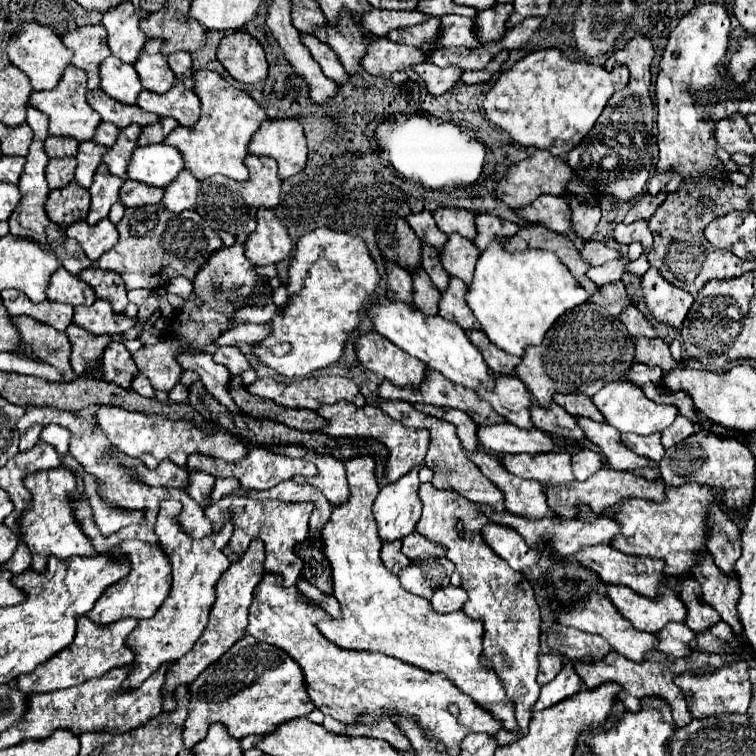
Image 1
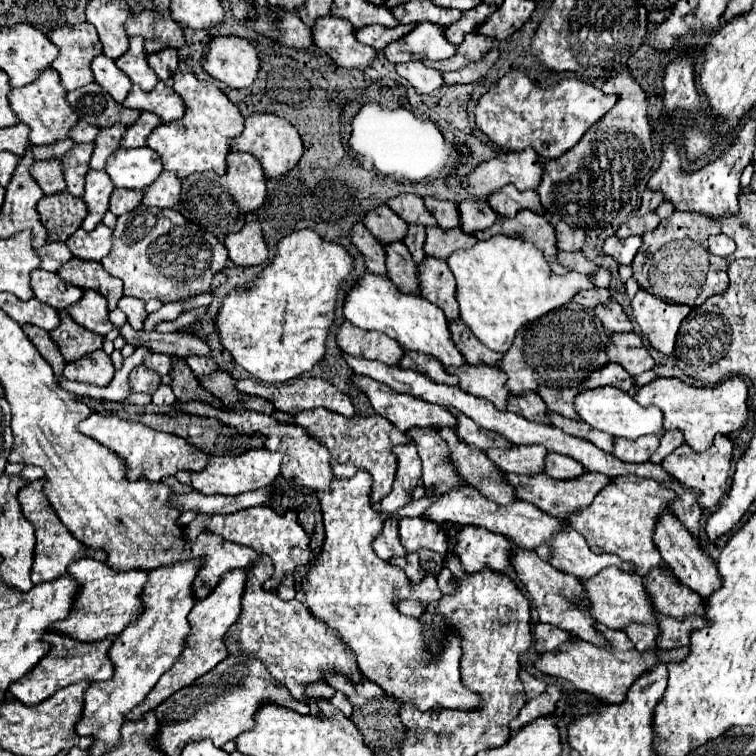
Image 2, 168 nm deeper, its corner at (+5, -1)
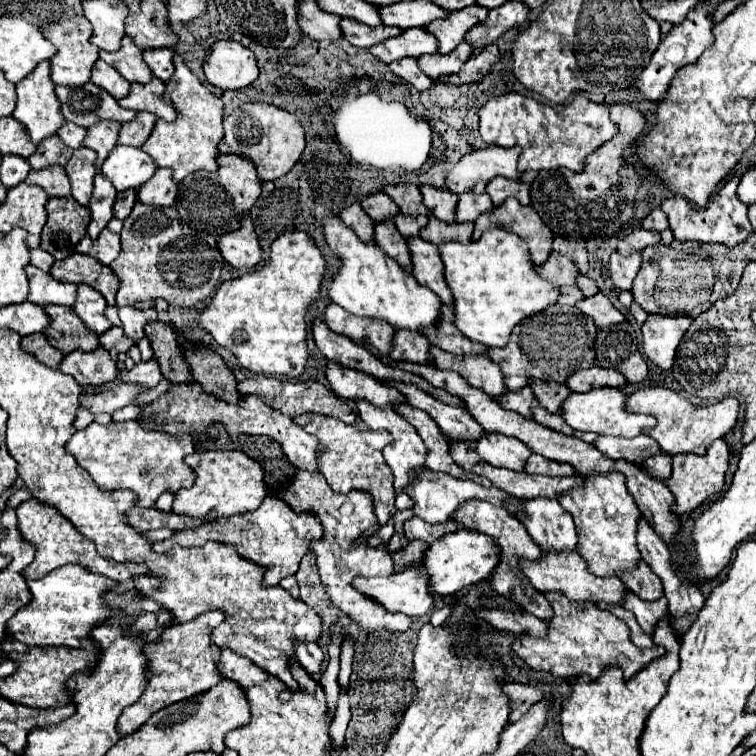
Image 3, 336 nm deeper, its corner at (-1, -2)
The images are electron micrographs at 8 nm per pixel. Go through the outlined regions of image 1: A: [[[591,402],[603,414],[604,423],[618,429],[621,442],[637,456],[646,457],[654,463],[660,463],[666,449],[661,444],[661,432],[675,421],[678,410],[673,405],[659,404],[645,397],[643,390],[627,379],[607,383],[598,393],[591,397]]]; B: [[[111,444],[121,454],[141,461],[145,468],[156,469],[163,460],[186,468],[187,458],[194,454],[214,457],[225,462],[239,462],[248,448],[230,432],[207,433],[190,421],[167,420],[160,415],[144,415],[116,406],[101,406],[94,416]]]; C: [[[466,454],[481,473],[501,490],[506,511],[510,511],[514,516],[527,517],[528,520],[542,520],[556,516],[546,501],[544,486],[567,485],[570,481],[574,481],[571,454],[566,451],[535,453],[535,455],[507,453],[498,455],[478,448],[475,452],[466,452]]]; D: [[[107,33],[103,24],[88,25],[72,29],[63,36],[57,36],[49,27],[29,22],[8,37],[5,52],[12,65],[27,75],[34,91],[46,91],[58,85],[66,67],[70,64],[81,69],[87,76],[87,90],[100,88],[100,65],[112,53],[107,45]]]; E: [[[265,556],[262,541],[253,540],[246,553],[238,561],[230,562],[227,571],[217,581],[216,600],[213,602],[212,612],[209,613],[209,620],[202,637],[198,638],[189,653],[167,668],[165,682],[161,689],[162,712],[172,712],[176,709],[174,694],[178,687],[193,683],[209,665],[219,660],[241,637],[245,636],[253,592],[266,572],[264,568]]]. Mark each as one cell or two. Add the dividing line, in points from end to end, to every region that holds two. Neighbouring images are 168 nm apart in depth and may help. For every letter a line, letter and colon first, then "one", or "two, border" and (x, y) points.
A: two, border (660, 432), (645, 435), (633, 432), (621, 434)
B: one
C: two, border (499, 455), (500, 462), (511, 473), (523, 478), (537, 480), (544, 485)
D: two, border (60, 36), (62, 42), (72, 53), (70, 63)
E: one

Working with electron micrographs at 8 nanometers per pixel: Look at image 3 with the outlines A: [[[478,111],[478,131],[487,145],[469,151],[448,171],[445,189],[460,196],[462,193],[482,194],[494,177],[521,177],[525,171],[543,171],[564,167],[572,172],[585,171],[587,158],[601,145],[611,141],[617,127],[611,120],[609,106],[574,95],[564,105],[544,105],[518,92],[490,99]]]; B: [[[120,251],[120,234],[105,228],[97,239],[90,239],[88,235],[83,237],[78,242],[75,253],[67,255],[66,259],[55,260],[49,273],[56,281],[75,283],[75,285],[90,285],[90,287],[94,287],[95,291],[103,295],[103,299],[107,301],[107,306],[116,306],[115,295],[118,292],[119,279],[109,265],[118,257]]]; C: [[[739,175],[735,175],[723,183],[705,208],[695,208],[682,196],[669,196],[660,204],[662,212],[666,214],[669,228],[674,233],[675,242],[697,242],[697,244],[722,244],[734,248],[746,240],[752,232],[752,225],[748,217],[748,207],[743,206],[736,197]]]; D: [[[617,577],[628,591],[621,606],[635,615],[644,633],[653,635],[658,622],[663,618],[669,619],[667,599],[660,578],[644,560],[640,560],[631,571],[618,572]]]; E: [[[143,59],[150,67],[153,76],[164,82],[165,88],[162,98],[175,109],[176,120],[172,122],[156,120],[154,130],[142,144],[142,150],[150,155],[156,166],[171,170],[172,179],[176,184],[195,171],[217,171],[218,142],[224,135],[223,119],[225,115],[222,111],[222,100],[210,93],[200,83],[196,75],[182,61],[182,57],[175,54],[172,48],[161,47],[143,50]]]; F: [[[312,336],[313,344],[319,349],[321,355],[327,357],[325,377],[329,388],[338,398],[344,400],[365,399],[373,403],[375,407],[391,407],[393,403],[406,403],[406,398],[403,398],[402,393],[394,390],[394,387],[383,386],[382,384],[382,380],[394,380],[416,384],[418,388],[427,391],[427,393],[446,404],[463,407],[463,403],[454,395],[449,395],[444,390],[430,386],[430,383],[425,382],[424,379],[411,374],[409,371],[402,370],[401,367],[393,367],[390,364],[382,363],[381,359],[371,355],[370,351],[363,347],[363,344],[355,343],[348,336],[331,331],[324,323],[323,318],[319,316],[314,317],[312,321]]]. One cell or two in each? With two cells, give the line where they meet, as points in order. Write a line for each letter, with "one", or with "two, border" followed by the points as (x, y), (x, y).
A: two, border (487, 146), (494, 144), (504, 147), (516, 146), (519, 149), (517, 169), (521, 173)
B: two, border (75, 252), (82, 252), (108, 266)
C: one
D: two, border (628, 592), (633, 592), (643, 600), (655, 600), (663, 596)
E: two, border (174, 53), (172, 58), (173, 72), (164, 83)
F: two, border (327, 360), (331, 359), (344, 366), (365, 371), (381, 382)

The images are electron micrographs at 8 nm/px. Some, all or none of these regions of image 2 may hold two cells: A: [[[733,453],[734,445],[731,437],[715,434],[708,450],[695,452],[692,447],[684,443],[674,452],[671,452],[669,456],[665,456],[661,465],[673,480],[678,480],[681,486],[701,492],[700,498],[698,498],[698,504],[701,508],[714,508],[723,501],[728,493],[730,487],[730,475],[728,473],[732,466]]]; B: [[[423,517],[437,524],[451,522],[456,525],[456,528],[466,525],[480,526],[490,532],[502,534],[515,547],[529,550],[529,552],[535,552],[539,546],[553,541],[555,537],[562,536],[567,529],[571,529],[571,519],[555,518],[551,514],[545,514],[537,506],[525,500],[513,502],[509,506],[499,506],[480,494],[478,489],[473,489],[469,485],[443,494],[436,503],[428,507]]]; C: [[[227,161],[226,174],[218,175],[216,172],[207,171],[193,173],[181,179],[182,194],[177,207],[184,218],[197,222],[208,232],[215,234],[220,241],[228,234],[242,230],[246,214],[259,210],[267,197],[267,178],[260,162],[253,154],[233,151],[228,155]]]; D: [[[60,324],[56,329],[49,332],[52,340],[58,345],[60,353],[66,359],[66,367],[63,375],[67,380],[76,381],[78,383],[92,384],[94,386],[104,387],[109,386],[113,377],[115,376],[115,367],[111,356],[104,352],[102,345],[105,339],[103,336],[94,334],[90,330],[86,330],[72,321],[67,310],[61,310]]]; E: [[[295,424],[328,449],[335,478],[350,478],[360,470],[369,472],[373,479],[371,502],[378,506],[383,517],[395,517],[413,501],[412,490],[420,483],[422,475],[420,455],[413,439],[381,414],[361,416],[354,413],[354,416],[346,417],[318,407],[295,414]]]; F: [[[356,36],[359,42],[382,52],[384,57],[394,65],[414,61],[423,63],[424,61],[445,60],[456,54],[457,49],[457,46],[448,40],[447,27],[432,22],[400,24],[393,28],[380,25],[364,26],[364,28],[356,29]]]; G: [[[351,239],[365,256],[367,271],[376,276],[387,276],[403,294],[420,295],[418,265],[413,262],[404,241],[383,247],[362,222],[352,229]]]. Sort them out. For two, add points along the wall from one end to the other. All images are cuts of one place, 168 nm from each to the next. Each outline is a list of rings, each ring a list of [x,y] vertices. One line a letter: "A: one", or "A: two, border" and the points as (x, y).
A: one
B: one
C: one
D: two, border (100, 349), (88, 352), (75, 361), (66, 363)
E: two, border (412, 443), (399, 444), (394, 448), (397, 457), (395, 476), (391, 488), (378, 505)
F: two, border (417, 25), (403, 36), (392, 41), (382, 52)
G: two, border (385, 247), (385, 261), (387, 275)

